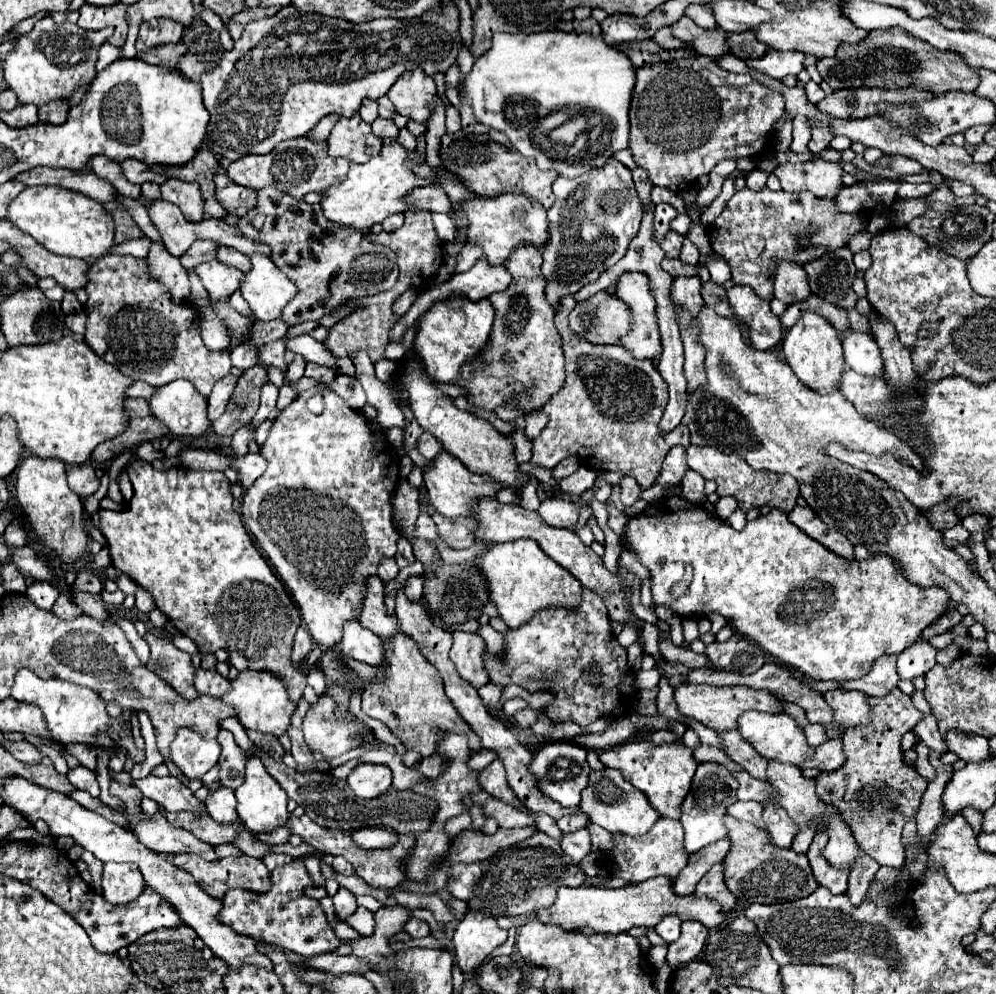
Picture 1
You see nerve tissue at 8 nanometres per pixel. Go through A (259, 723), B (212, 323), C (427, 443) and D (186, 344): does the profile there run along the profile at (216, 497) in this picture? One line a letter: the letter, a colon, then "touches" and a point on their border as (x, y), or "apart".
A: touches (286, 690)
B: apart
C: apart
D: apart

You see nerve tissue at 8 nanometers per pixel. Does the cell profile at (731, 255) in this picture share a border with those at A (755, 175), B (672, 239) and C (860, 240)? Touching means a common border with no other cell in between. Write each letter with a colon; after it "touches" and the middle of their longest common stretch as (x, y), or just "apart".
A: touches (755, 190)
B: apart
C: touches (854, 234)

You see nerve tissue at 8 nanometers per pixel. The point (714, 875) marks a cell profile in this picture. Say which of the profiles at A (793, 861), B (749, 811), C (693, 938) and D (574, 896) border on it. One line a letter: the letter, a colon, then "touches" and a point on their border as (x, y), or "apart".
A: touches (726, 886)
B: apart
C: apart
D: touches (711, 901)

